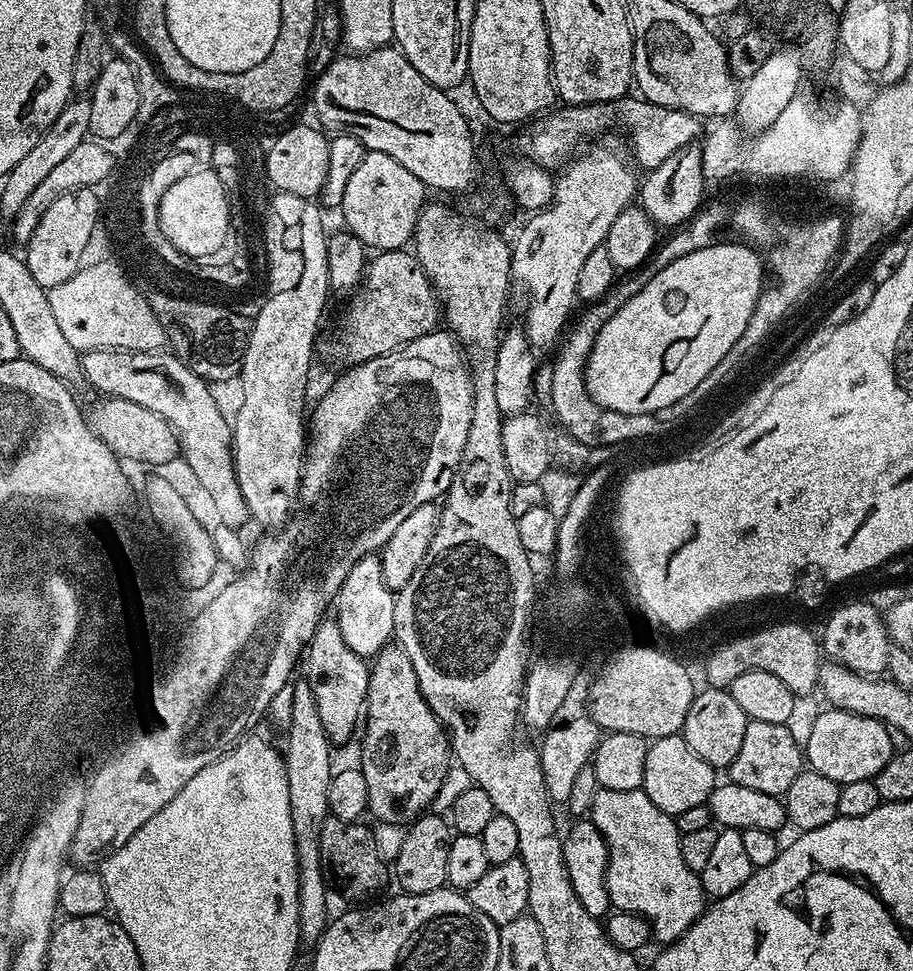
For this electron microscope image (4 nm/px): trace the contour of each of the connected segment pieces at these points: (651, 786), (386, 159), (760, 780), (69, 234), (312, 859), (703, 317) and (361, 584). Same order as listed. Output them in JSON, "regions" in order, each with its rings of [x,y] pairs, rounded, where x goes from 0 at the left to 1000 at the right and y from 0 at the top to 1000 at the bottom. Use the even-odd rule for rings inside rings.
{"regions":[[[[748,757],[731,758],[724,762],[715,762],[710,767],[708,777],[708,797],[705,798],[704,814],[729,838],[742,842],[751,834],[774,829],[775,820],[786,806],[785,792],[779,791],[773,784],[765,781],[760,772],[749,763]]],[[[400,156],[396,167],[388,174],[388,180],[379,191],[379,200],[370,207],[377,217],[380,238],[390,242],[407,257],[438,257],[452,246],[458,220],[467,209],[464,189],[440,167],[432,167],[427,159]]],[[[824,739],[817,748],[817,760],[808,772],[808,781],[795,793],[798,804],[820,814],[830,814],[834,818],[859,821],[870,806],[870,801],[882,790],[883,784],[877,763],[853,740]]],[[[88,194],[84,198],[73,198],[68,204],[60,206],[55,215],[50,216],[50,220],[46,220],[46,229],[42,229],[42,237],[37,237],[34,249],[30,252],[28,260],[31,262],[27,262],[26,269],[33,282],[37,282],[37,290],[42,290],[50,299],[72,290],[72,286],[77,286],[82,280],[88,279],[92,270],[90,266],[95,261],[94,250],[104,242],[107,235],[107,223],[112,210],[105,200],[106,197],[99,194]]],[[[329,702],[322,709],[321,734],[313,749],[315,755],[315,774],[310,775],[311,792],[315,802],[315,813],[318,814],[318,847],[322,851],[322,863],[324,864],[324,878],[326,880],[326,954],[329,955],[329,966],[334,973],[345,973],[350,967],[355,957],[361,951],[359,943],[359,919],[355,916],[355,898],[353,885],[349,875],[349,855],[354,844],[361,839],[359,835],[359,811],[361,801],[366,794],[366,788],[359,784],[359,770],[361,763],[353,752],[353,744],[348,739],[348,729],[344,727],[344,717],[336,702]]],[[[783,249],[773,253],[772,256],[765,256],[759,261],[751,262],[743,269],[734,271],[729,278],[724,278],[703,299],[699,300],[694,306],[680,315],[673,324],[659,336],[654,350],[650,354],[650,359],[645,361],[644,375],[640,379],[640,389],[642,402],[645,403],[646,410],[657,419],[664,422],[676,423],[680,426],[712,427],[717,426],[725,419],[735,418],[740,414],[742,408],[747,408],[749,404],[755,404],[759,398],[766,393],[768,387],[780,379],[781,375],[788,371],[788,366],[795,361],[796,353],[802,353],[805,345],[811,343],[811,337],[821,332],[821,325],[827,319],[827,315],[832,307],[832,300],[839,291],[838,269],[834,261],[827,254],[818,250],[791,251]]],[[[412,571],[396,574],[379,592],[366,619],[366,637],[375,649],[375,657],[379,657],[379,665],[393,676],[411,677],[430,658],[433,623],[432,610],[421,600],[417,574]]]]}

